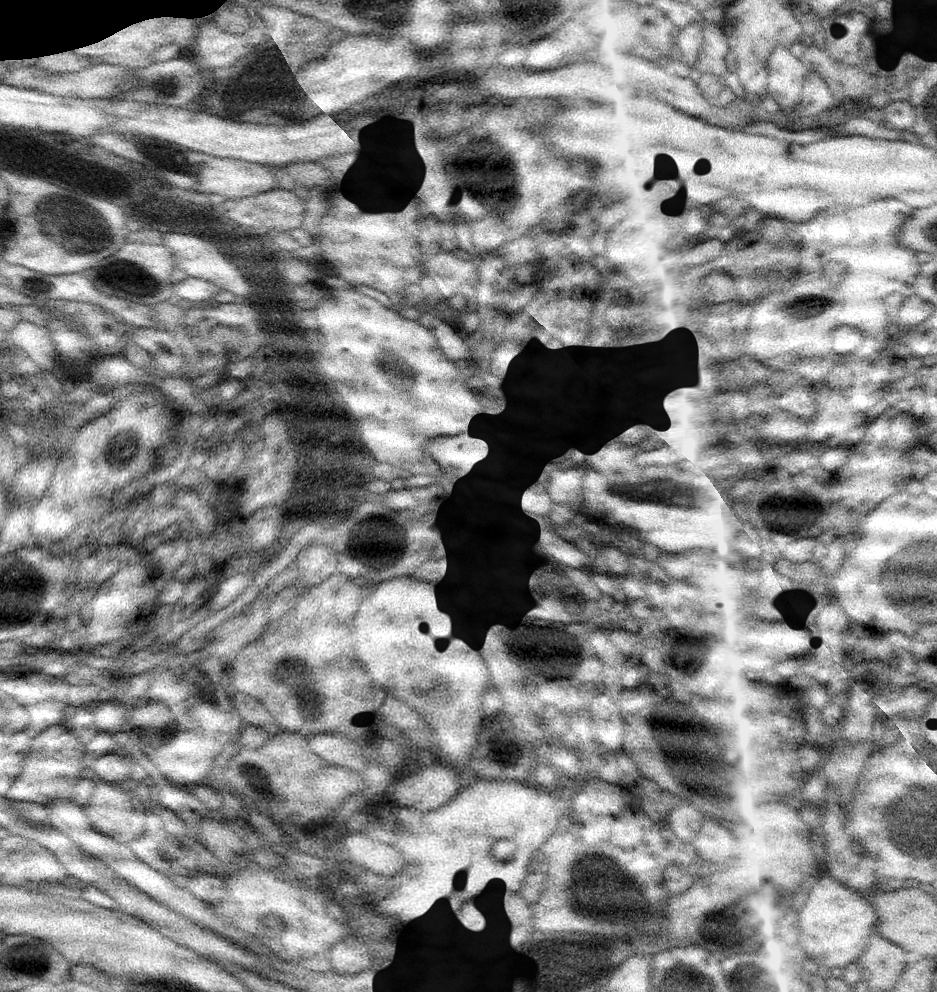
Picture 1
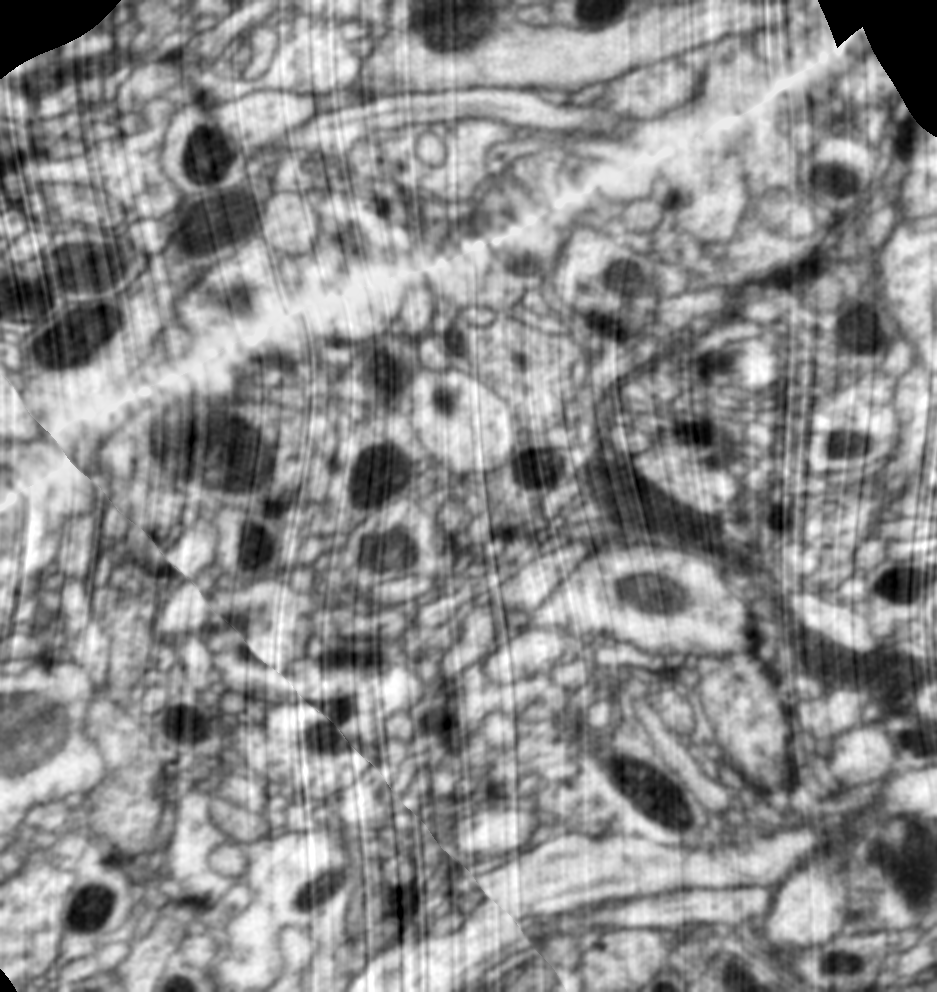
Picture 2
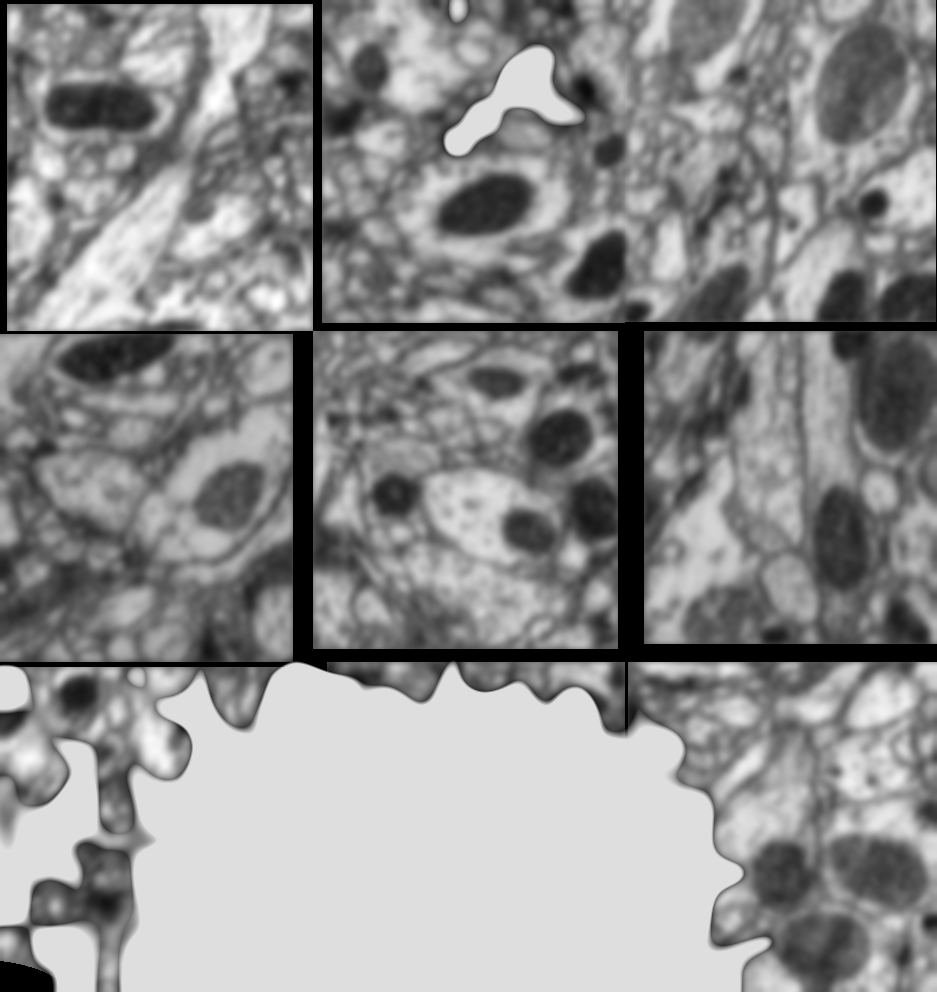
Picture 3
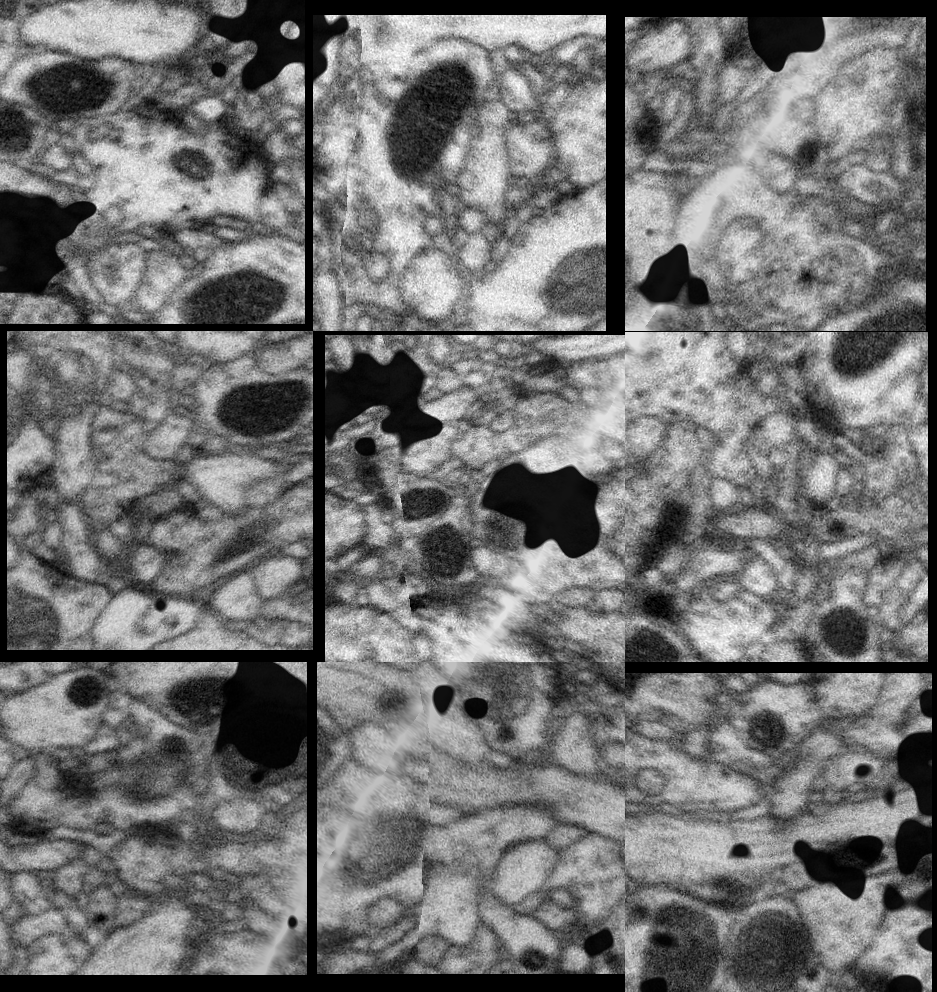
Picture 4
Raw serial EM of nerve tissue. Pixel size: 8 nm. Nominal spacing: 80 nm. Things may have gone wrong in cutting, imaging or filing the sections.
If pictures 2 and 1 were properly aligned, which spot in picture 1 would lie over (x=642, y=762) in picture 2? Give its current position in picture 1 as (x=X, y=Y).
(x=488, y=218)

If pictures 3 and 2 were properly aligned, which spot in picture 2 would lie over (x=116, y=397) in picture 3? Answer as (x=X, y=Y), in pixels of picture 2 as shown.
(x=661, y=750)

